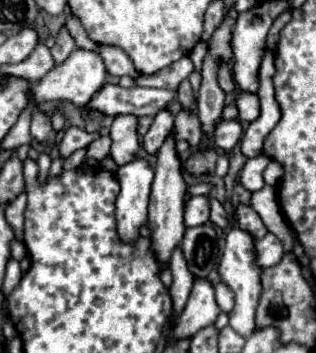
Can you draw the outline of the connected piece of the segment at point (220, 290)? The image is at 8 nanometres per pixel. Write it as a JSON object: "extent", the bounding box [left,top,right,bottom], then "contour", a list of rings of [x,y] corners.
{"extent":[215,281,233,313],"contour":[[[221,281],[215,283],[215,299],[217,299],[217,305],[219,305],[219,309],[221,309],[223,313],[229,313],[229,311],[233,309],[233,293],[231,293],[231,289],[229,289],[225,283],[221,283]]]}

